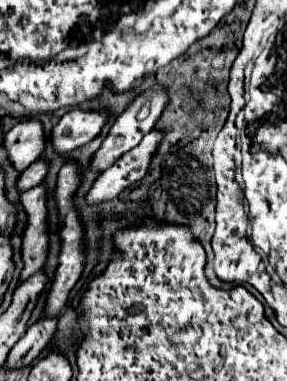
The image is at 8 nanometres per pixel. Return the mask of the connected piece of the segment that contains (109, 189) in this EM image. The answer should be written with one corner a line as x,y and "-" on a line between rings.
153,128
149,134
145,134
139,146
125,152
111,168
101,172
101,176
95,180
93,188
87,194
87,202
97,204
103,200
117,198
129,184
139,182
147,174
153,154
157,152
161,140
161,130

